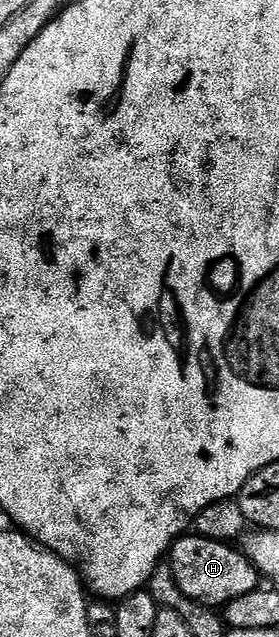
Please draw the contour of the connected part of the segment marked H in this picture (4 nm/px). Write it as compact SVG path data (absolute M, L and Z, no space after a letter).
M197 533L181 535L171 545L168 564L176 577L176 585L180 585L182 595L211 609L225 608L226 604L258 590L260 586L258 571L237 546L212 541Z

